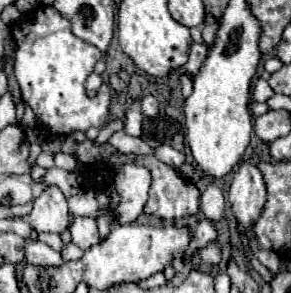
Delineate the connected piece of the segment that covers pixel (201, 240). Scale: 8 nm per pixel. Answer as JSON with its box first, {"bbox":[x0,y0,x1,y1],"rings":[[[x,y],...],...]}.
{"bbox":[184,219,216,262],"rings":[[[200,219],[200,221],[198,221],[198,227],[196,227],[196,231],[194,231],[194,239],[192,239],[186,250],[184,261],[187,262],[190,260],[196,249],[208,245],[208,243],[214,241],[214,239],[216,239],[216,227],[214,227],[214,223],[212,223],[210,219]]]}

